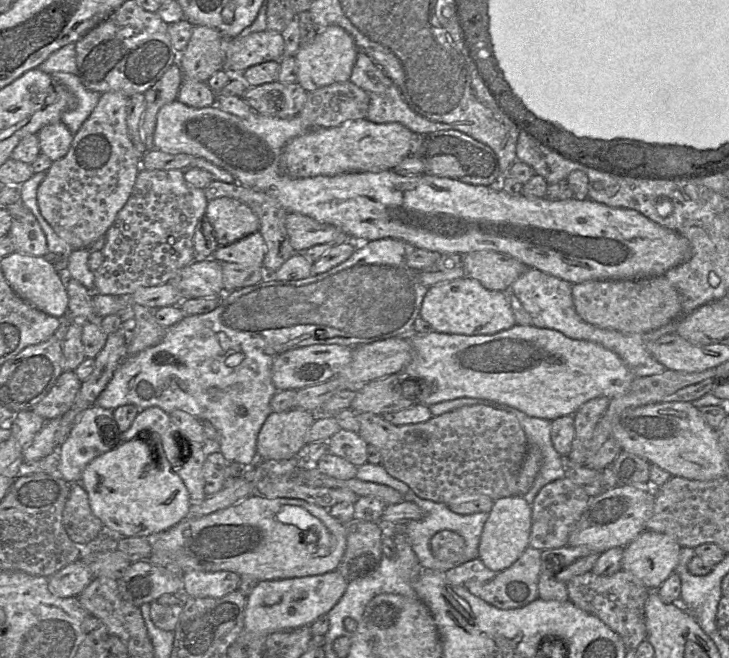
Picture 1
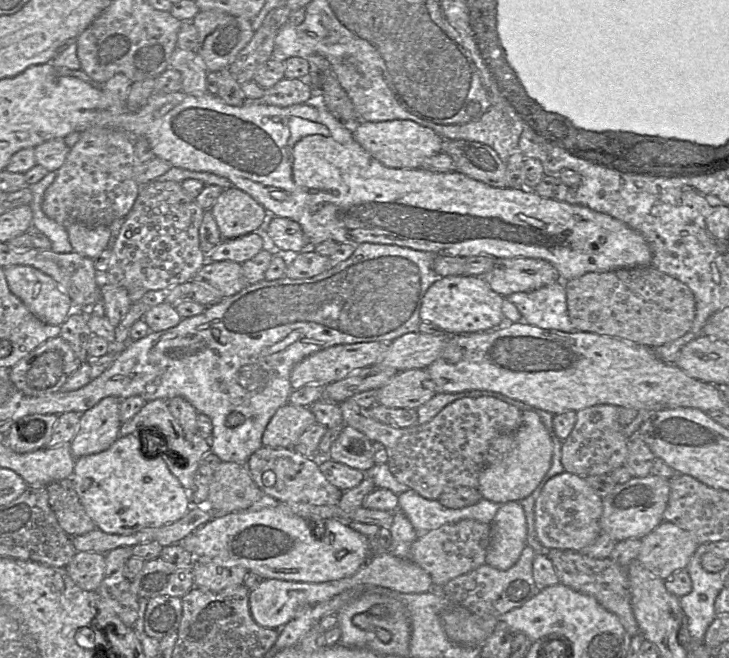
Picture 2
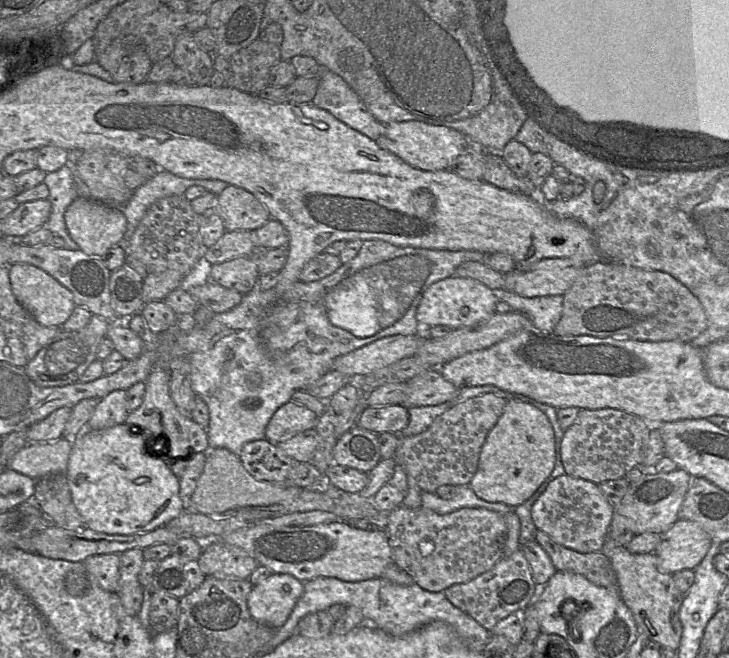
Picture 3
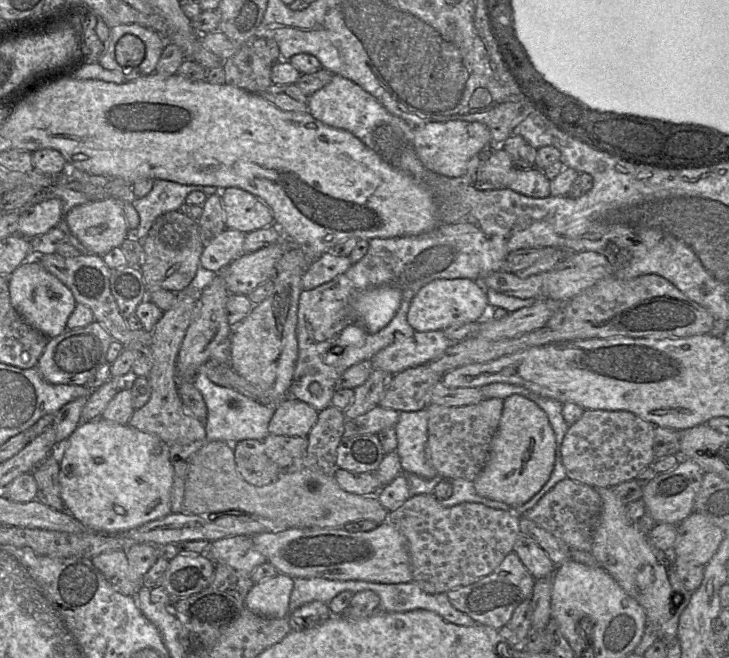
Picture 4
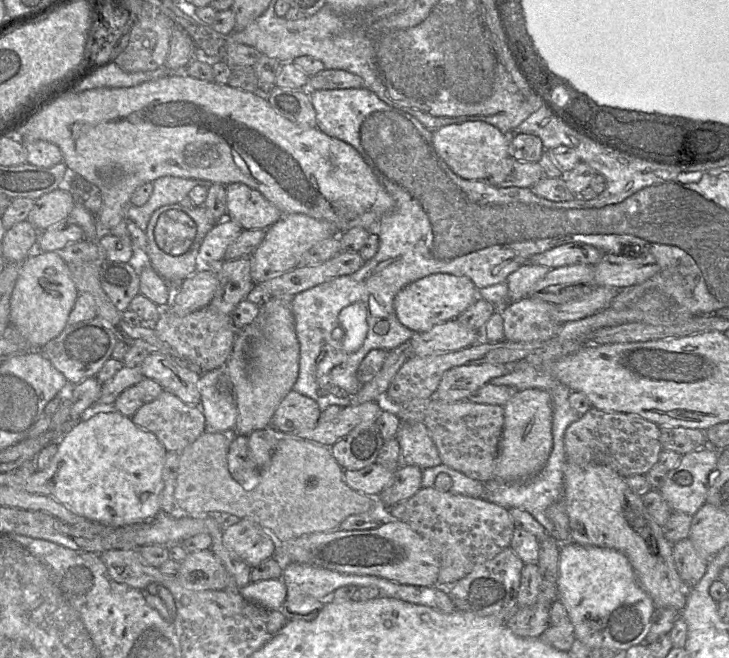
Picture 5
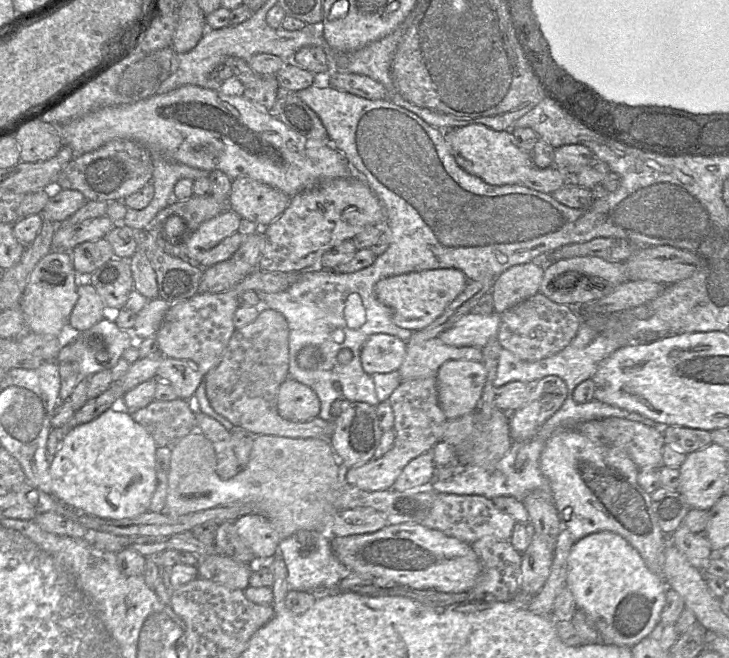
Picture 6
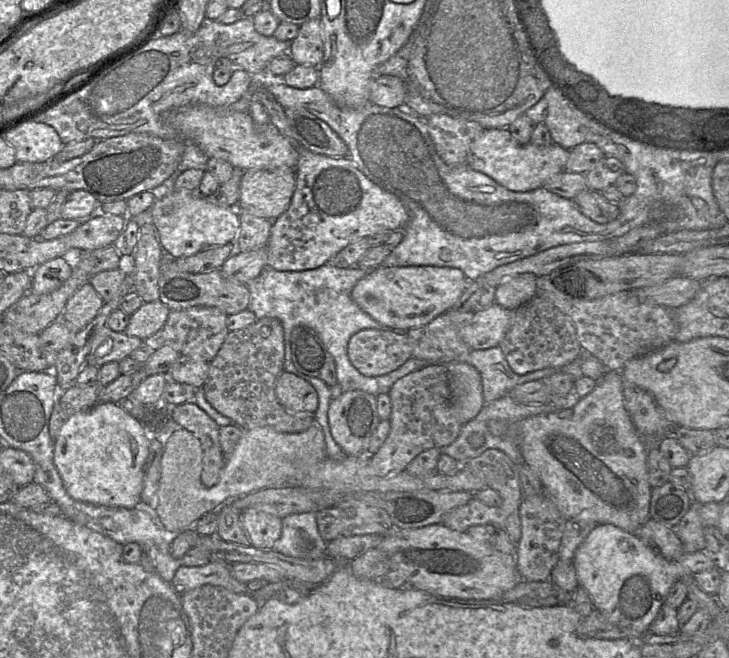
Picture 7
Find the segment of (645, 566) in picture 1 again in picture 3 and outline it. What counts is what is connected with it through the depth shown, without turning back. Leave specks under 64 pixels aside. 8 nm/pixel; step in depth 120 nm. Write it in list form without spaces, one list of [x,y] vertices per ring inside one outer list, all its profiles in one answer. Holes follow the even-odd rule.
[[[678,519],[661,534],[661,542],[654,552],[660,570],[669,574],[694,570],[704,559],[712,544],[708,532],[697,522]]]

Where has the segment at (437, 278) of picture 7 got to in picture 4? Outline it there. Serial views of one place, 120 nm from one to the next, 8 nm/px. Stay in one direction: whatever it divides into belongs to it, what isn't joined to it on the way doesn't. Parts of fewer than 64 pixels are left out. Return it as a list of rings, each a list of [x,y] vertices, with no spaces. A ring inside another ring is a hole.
[[[468,278],[436,279],[423,286],[412,299],[409,325],[419,332],[444,330],[455,324],[480,321],[487,314],[488,299],[481,282]]]

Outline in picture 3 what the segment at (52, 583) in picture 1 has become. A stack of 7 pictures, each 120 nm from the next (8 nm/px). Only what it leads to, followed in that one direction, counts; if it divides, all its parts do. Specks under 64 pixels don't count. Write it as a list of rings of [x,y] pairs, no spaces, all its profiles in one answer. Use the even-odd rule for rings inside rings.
[[[102,554],[87,557],[83,564],[105,591],[117,592],[120,555]]]

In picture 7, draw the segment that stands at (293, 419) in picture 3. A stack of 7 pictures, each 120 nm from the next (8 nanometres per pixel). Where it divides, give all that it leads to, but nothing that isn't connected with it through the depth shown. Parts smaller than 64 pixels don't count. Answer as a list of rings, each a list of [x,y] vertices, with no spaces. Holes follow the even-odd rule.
[[[286,371],[277,378],[275,394],[281,405],[294,414],[315,413],[318,394],[306,380]]]

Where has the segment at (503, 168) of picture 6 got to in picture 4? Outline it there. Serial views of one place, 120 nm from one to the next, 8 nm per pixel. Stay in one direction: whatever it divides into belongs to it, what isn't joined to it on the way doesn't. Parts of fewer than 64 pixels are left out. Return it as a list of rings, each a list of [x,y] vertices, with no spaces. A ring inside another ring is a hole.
[[[433,122],[414,127],[413,145],[420,161],[432,172],[450,178],[464,176],[471,158],[491,144],[489,129],[479,122]]]

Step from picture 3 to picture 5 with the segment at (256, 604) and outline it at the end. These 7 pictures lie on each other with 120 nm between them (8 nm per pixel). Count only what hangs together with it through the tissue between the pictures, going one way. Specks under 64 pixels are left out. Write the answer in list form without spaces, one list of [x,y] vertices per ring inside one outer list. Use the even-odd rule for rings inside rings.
[[[281,578],[251,581],[240,590],[240,593],[246,600],[261,607],[280,610],[287,598],[287,587]]]

